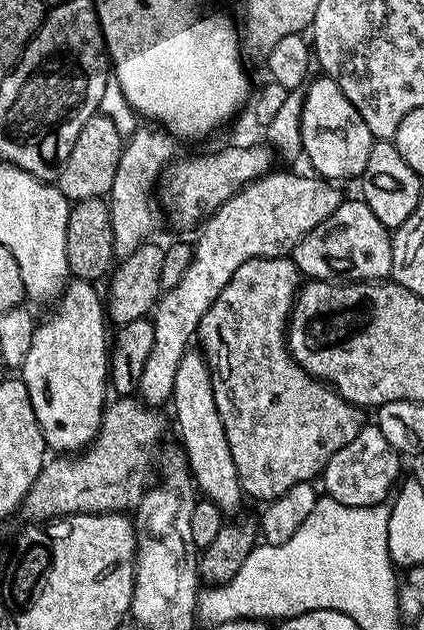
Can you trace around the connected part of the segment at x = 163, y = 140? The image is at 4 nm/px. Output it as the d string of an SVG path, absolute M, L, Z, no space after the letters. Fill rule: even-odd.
M152 124L137 125L136 131L125 141L124 151L118 160L118 172L114 172L110 195L114 252L117 259L130 256L153 237L152 233L156 230L156 210L158 214L158 183L161 174L177 157L176 145L178 142L173 135Z

